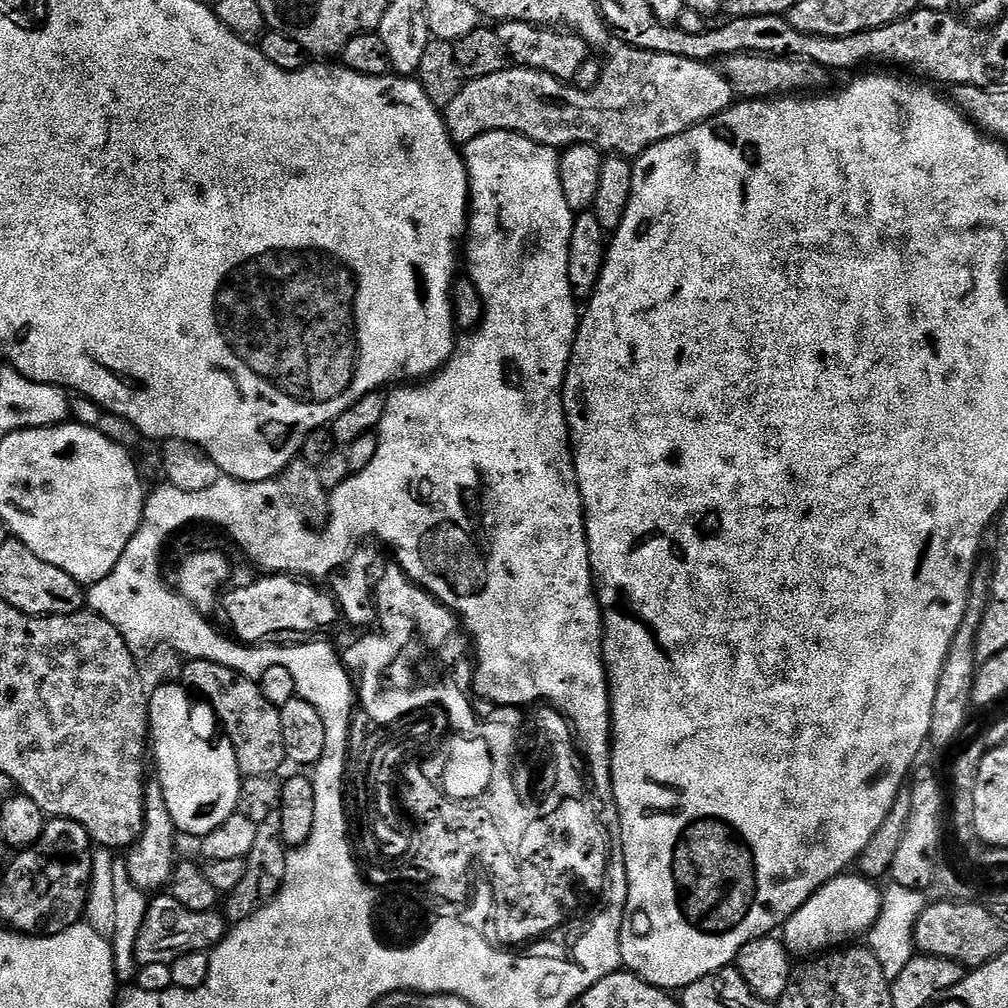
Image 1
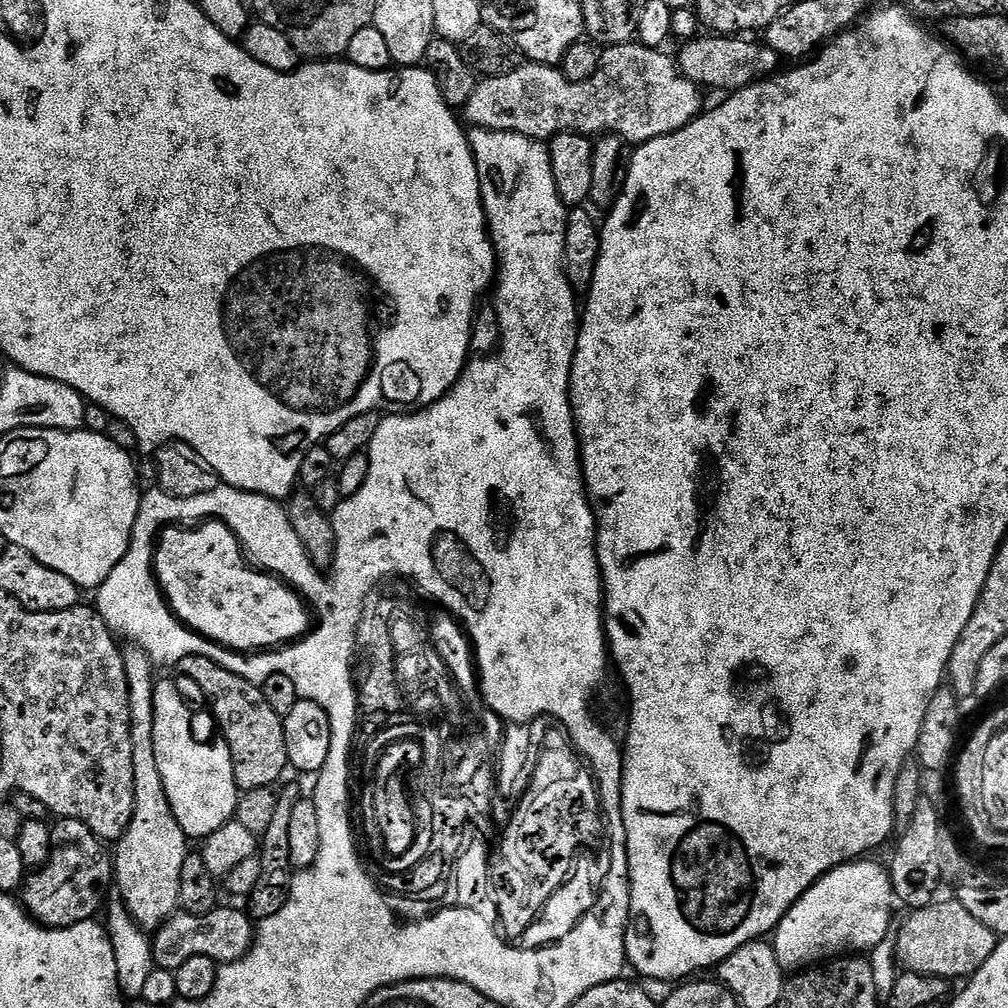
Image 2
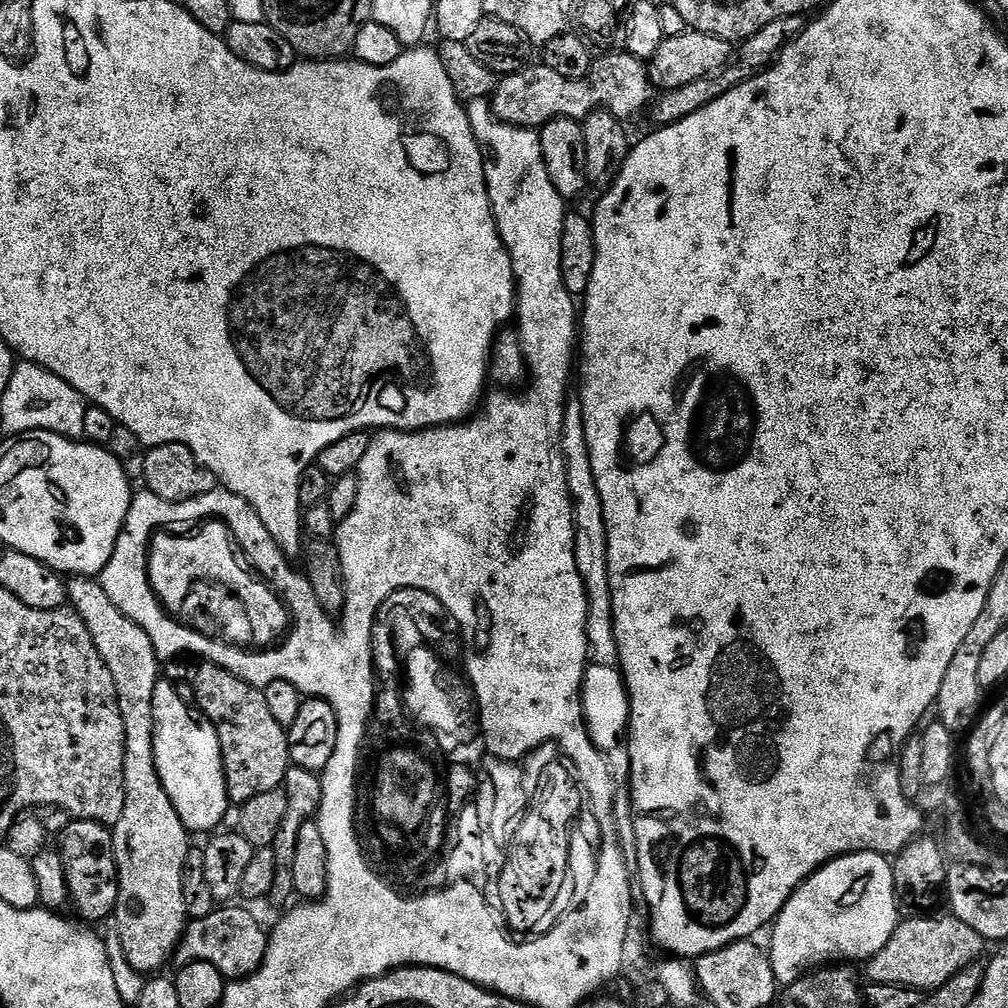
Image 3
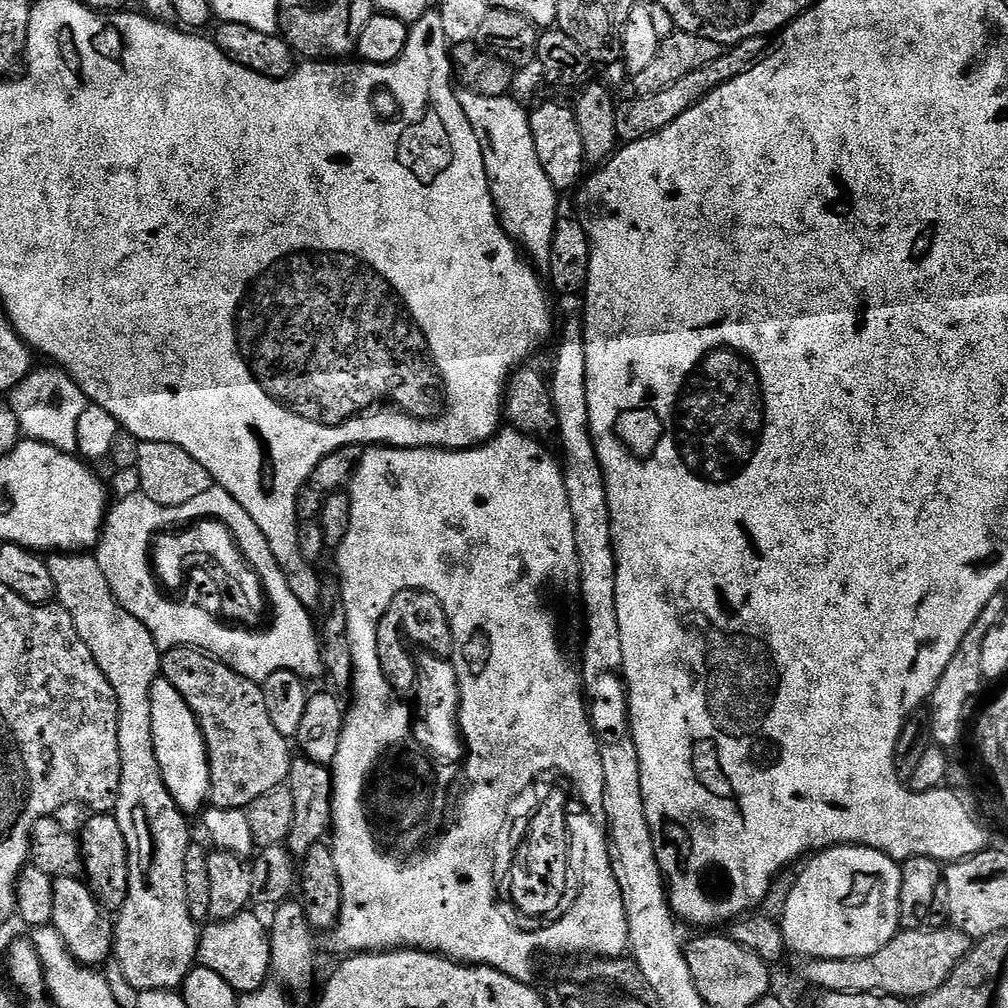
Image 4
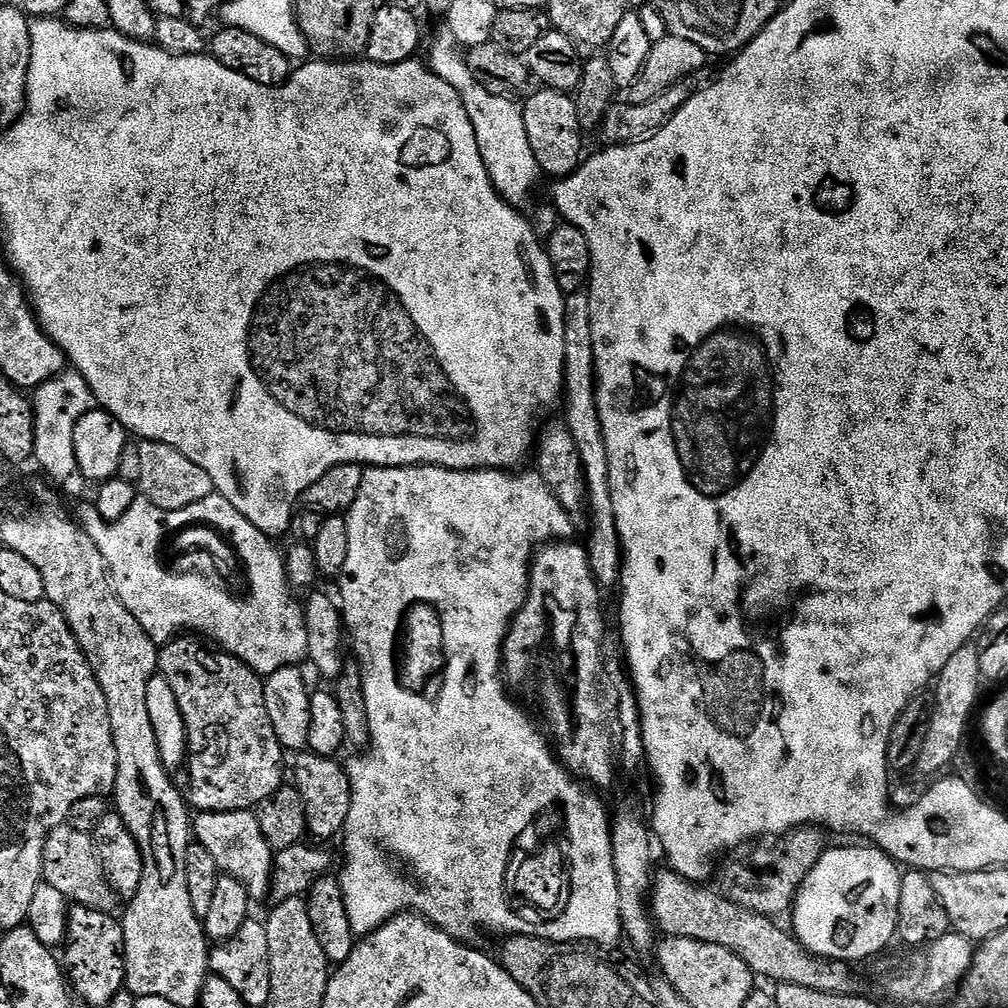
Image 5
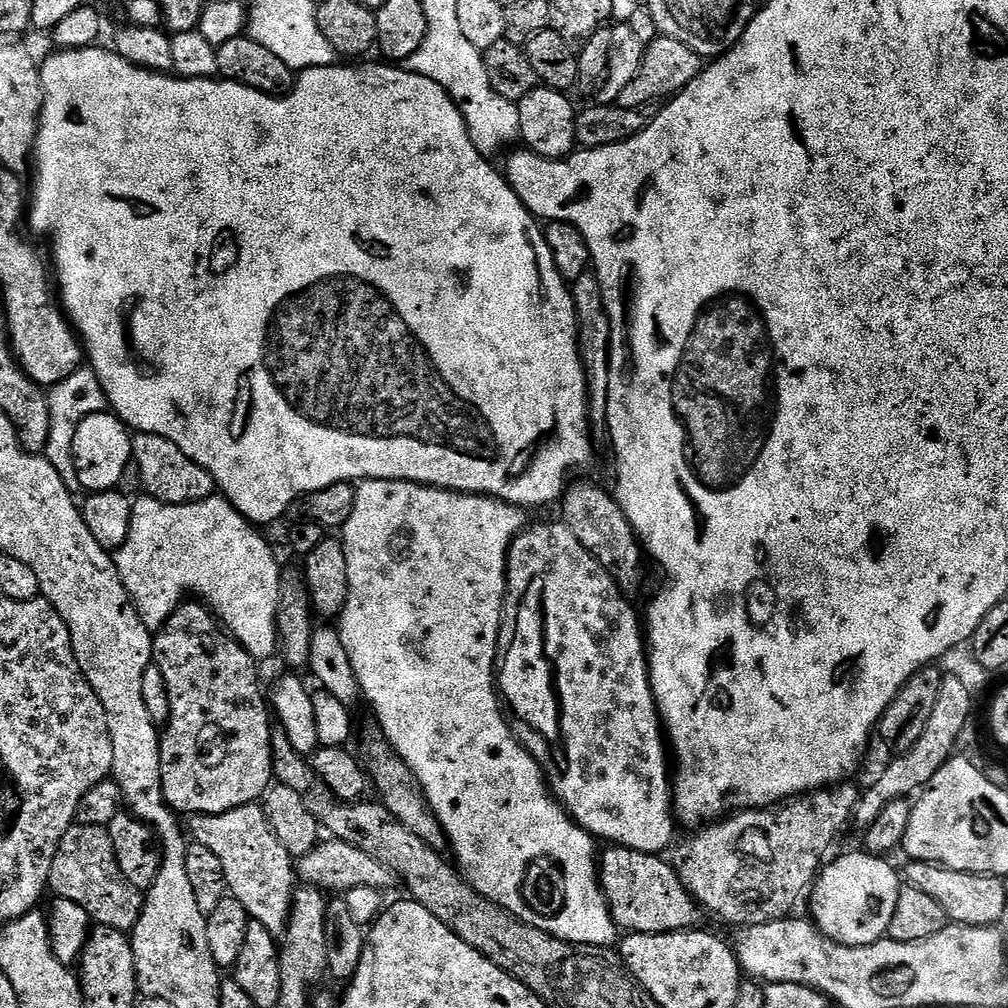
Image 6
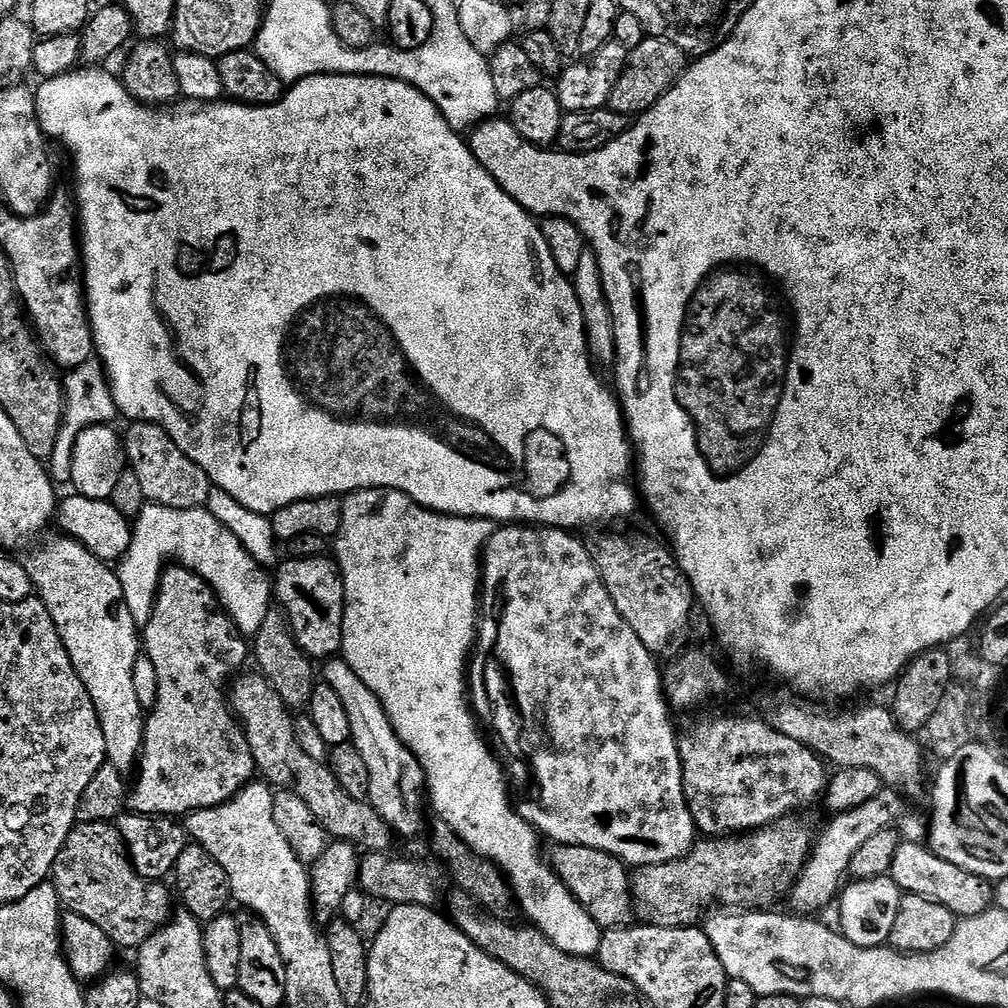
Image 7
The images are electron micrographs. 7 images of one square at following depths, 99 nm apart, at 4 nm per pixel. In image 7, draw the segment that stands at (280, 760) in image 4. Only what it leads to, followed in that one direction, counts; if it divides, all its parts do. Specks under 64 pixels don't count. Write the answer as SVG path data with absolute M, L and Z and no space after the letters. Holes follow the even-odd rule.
M168 566L160 575L160 589L156 591L150 622L142 628L142 652L154 662L158 694L156 705L147 713L144 722L144 750L140 753L136 781L133 784L131 781L126 792L127 811L140 816L184 818L189 812L201 812L204 808L226 803L247 784L253 783L257 775L254 754L239 720L232 715L226 695L230 677L239 673L247 660L249 663L249 641L221 608L216 591L201 576L189 568Z

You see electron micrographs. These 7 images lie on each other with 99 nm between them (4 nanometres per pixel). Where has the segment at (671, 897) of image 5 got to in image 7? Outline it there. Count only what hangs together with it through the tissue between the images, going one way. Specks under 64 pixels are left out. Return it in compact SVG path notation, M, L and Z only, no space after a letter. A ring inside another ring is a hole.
M556 844L553 849L552 856L550 855L552 871L568 887L570 894L574 894L574 898L583 906L586 914L594 918L601 930L622 928L633 923L634 901L629 865L590 846Z

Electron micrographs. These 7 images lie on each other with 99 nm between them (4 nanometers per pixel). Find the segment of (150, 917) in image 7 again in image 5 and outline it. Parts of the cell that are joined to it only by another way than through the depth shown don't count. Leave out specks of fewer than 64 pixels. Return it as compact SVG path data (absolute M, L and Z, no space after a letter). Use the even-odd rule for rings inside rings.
M66 822L58 825L46 838L42 866L43 883L54 886L73 905L111 913L115 913L121 907L120 897L110 886L110 882L106 882L93 833L74 830Z

